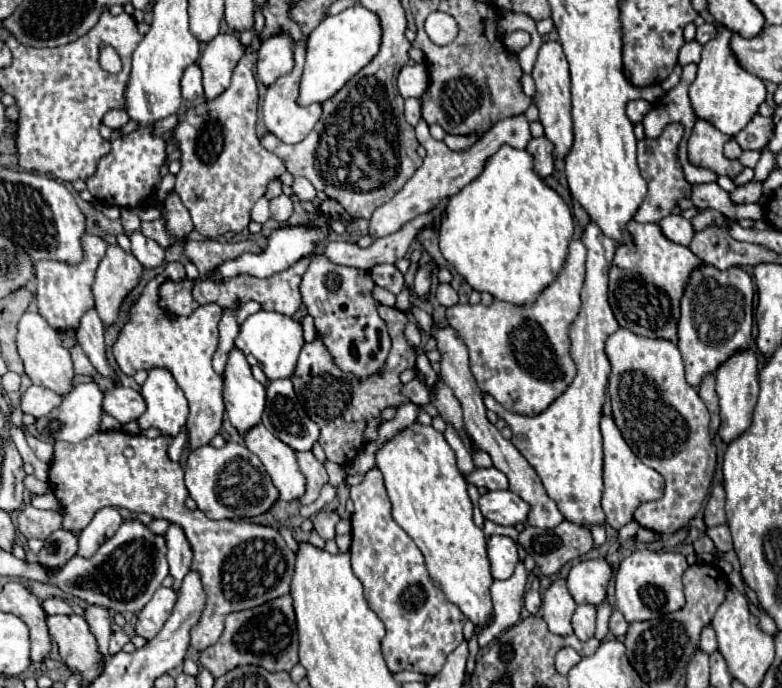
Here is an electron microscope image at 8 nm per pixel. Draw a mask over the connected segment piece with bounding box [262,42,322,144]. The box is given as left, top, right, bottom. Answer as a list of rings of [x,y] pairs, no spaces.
[[[300,42],[294,50],[294,60],[296,66],[288,76],[282,76],[274,86],[268,88],[264,104],[262,104],[262,114],[264,114],[264,124],[266,130],[272,132],[278,140],[282,140],[284,144],[296,144],[300,140],[304,140],[304,136],[308,136],[308,132],[316,126],[316,122],[320,120],[322,108],[320,104],[312,104],[312,106],[298,106],[296,98],[298,98],[298,82],[302,76],[302,66],[304,66],[304,42]]]

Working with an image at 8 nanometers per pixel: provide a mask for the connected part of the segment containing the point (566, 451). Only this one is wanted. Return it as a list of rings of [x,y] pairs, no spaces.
[[[590,222],[582,234],[582,242],[588,248],[586,258],[586,282],[582,288],[582,310],[576,322],[570,326],[572,358],[578,366],[578,374],[568,390],[552,402],[548,410],[538,416],[520,416],[504,410],[492,396],[482,392],[482,400],[488,410],[494,410],[498,418],[506,420],[512,430],[512,444],[538,472],[548,496],[558,504],[558,510],[568,522],[578,526],[606,524],[600,508],[602,498],[602,434],[600,418],[604,406],[604,394],[610,374],[610,362],[604,352],[604,344],[612,332],[618,330],[618,322],[608,304],[608,272],[614,254],[608,254],[608,238],[600,228]]]

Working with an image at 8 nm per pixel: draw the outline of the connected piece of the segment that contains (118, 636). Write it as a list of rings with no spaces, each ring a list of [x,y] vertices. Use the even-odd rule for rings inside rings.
[[[114,630],[112,636],[110,636],[110,648],[108,648],[110,656],[114,656],[116,652],[120,652],[122,646],[124,646],[128,640],[130,640],[130,638],[124,634],[124,630]]]

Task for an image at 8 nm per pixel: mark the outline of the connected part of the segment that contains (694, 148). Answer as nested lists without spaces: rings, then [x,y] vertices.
[[[698,120],[692,136],[688,140],[688,158],[690,164],[708,168],[712,172],[716,172],[718,176],[730,176],[736,178],[742,172],[742,164],[738,164],[736,160],[728,160],[722,154],[722,146],[724,142],[728,142],[730,136],[718,132],[712,124]]]

